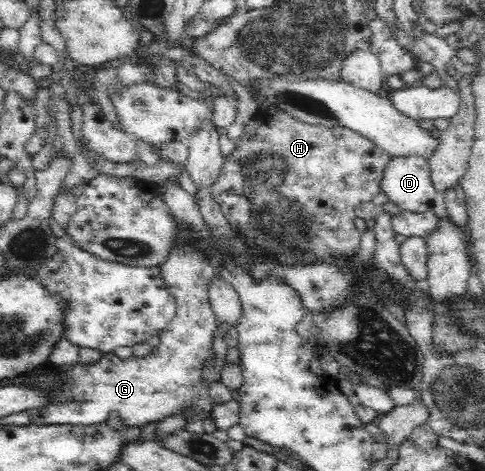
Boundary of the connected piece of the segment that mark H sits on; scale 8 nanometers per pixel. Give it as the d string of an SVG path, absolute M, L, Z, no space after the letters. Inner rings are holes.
M282 112L273 115L259 113L243 126L242 134L235 141L235 150L231 155L225 157L219 178L209 188L210 195L217 204L220 204L220 209L227 217L229 224L238 232L246 244L246 248L256 256L259 263L264 264L268 260L269 263L279 265L279 267L311 267L320 263L345 263L345 260L348 261L359 252L359 244L361 244L362 233L357 230L353 223L356 218L355 208L362 202L372 201L382 191L383 172L385 172L391 158L392 156L379 148L379 145L347 128L335 127L331 129L317 124L311 126L292 119Z

